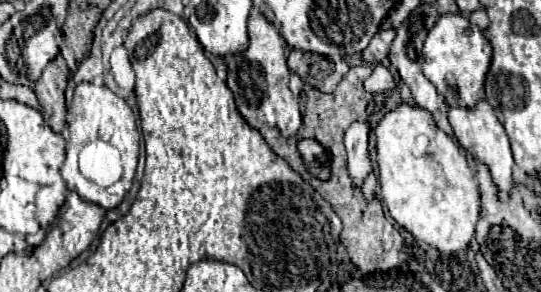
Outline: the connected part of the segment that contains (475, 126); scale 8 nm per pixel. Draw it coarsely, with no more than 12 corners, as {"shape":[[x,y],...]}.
{"shape":[[492,106],[448,112],[468,160],[486,164],[508,200],[514,158]]}

